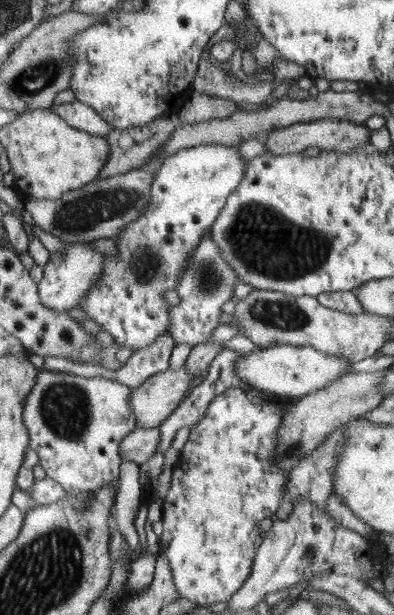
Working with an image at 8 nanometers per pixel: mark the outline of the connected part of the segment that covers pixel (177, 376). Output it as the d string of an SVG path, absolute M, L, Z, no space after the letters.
M185 365L177 370L168 368L148 377L140 387L132 388L137 427L159 427L184 400L184 394L198 375L190 374Z

